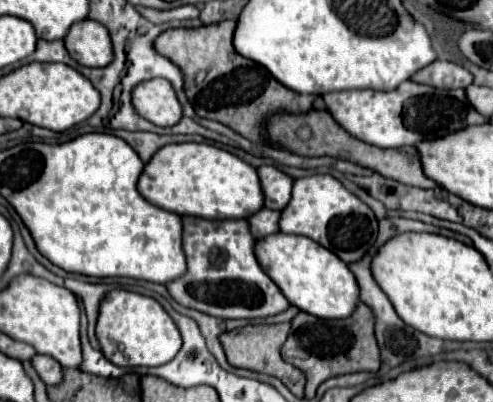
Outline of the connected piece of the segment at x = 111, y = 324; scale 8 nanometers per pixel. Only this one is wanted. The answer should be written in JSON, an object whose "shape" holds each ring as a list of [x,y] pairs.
{"shape":[[[115,289],[115,291],[111,291],[111,295],[107,295],[107,299],[103,299],[103,311],[99,311],[99,323],[97,323],[97,339],[101,343],[103,355],[119,367],[165,365],[179,353],[179,349],[183,345],[181,333],[179,333],[177,325],[173,323],[171,315],[153,297],[145,297],[145,295],[139,295],[133,291],[125,291],[125,289]]]}

